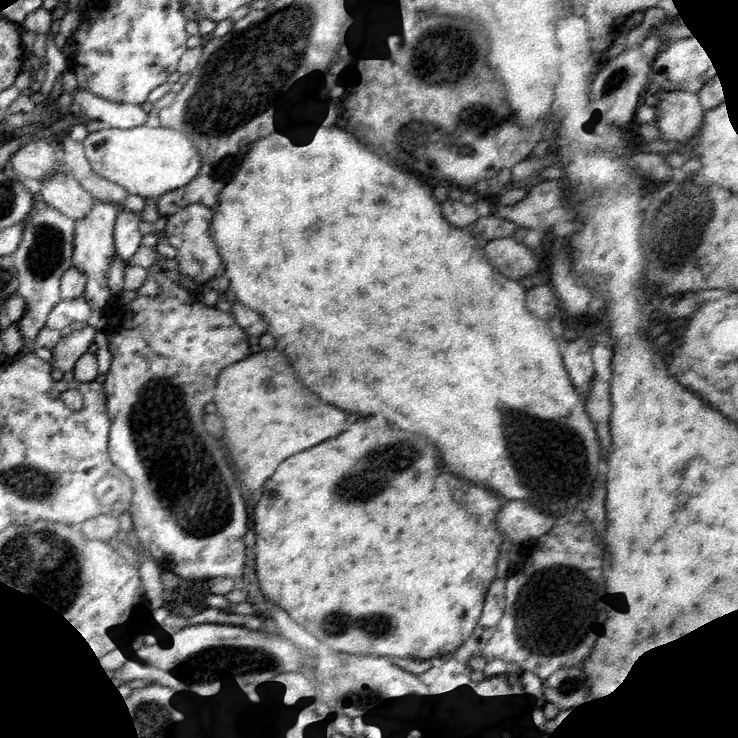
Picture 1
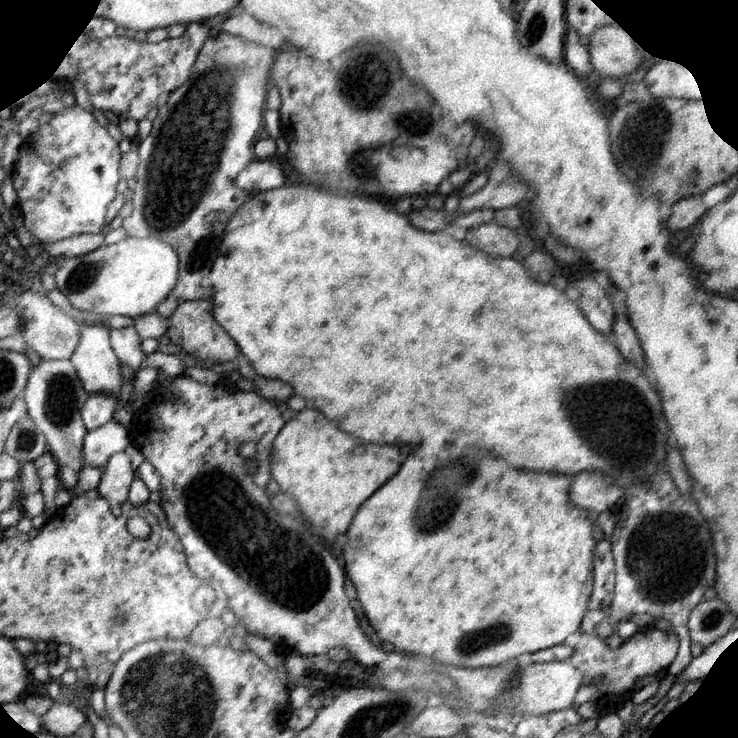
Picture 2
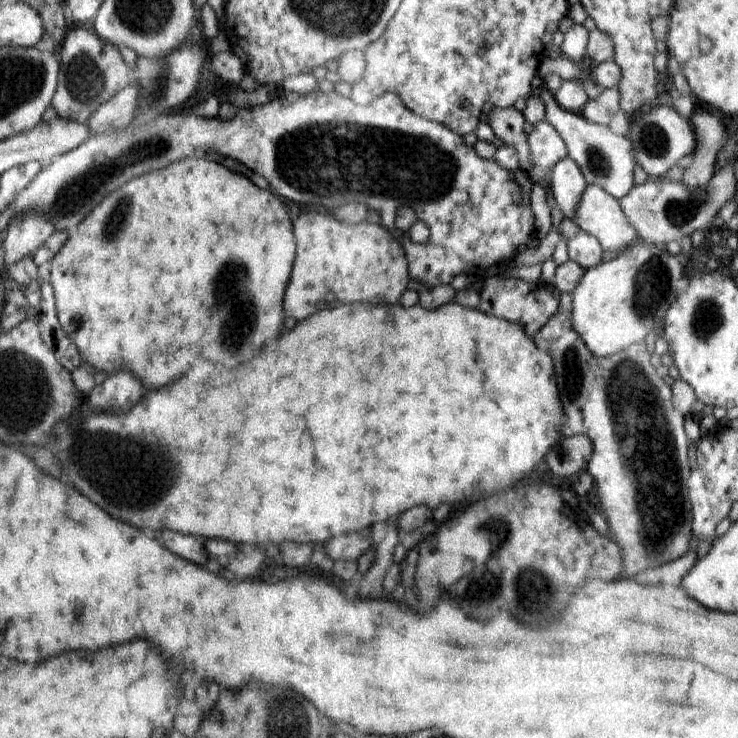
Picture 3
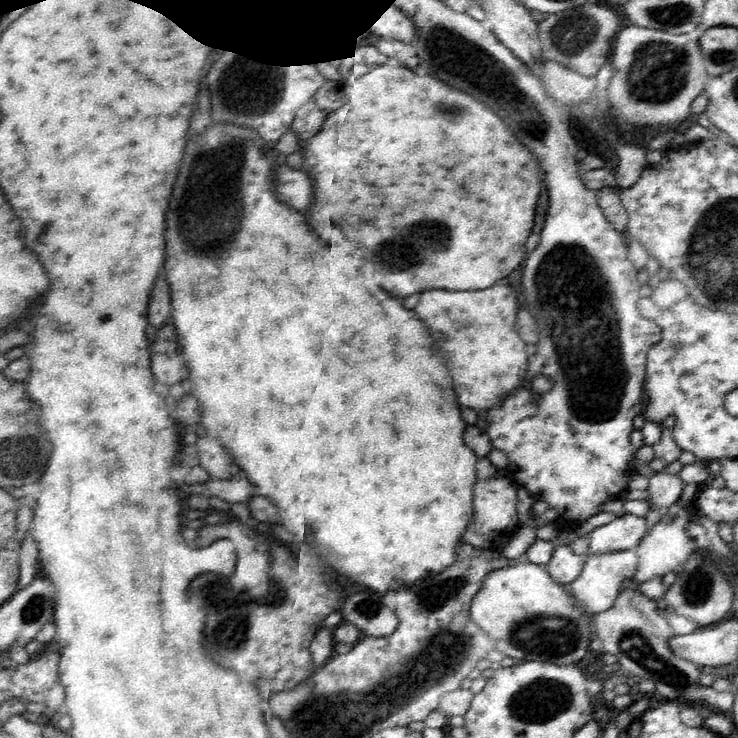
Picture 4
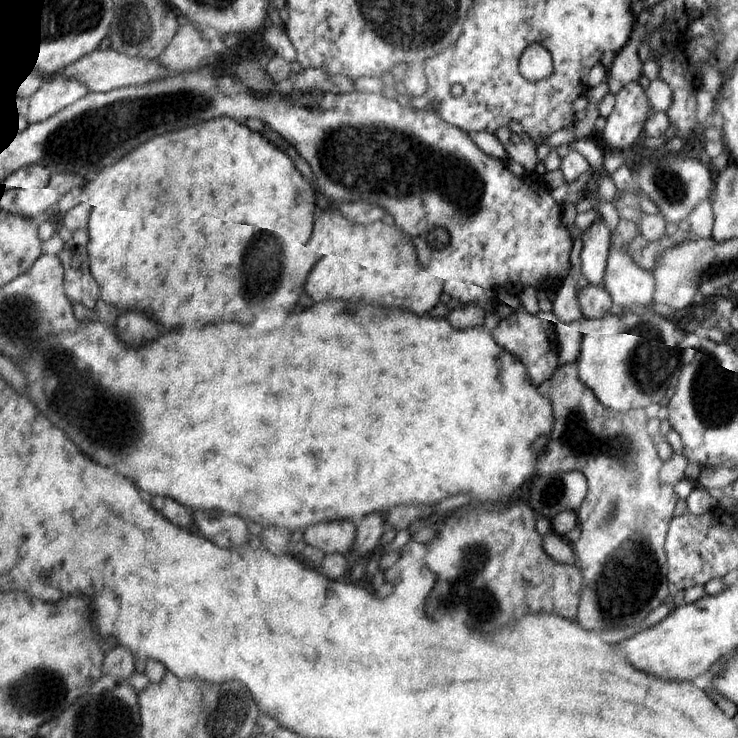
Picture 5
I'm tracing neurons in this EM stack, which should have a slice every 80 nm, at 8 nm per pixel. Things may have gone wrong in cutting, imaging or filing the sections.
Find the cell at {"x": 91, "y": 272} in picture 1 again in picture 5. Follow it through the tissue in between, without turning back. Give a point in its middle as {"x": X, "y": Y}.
{"x": 632, "y": 289}

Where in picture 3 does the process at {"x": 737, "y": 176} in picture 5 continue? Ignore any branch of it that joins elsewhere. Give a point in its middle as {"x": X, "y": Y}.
{"x": 710, "y": 133}

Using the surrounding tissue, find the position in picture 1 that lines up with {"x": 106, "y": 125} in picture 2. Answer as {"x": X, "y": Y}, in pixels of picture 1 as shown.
{"x": 185, "y": 13}

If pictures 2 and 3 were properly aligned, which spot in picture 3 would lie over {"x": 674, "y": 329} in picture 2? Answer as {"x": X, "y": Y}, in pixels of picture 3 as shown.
{"x": 146, "y": 581}

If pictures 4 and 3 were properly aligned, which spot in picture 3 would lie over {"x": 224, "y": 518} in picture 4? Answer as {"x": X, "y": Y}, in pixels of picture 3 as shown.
{"x": 413, "y": 553}

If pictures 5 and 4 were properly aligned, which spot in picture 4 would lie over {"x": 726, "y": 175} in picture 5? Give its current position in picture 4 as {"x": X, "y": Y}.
{"x": 737, "y": 619}

